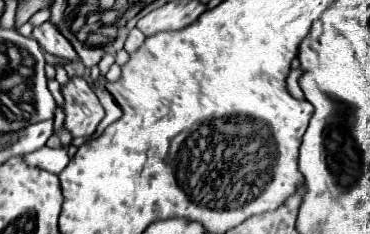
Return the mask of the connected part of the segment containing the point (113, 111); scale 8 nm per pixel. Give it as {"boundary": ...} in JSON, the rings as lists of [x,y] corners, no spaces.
{"boundary":[[[99,75],[97,81],[95,82],[95,92],[100,103],[105,109],[105,117],[98,125],[95,133],[89,139],[89,141],[99,137],[110,124],[117,121],[117,119],[123,115],[122,109],[119,107],[119,105],[117,105],[115,99],[113,99],[113,96],[107,90],[106,83],[107,80],[105,79],[104,75]]]}

